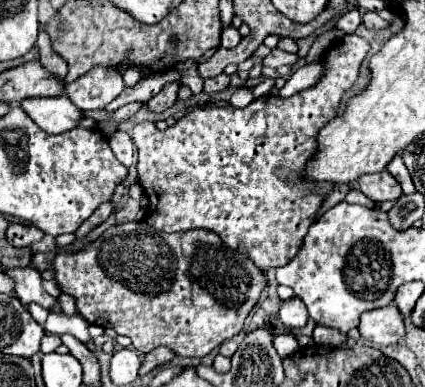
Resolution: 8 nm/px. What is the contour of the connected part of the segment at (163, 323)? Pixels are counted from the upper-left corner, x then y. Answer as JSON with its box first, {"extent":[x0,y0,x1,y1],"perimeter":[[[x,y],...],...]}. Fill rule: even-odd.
{"extent":[51,221,267,357],"perimeter":[[[145,221],[115,225],[91,247],[77,253],[57,253],[51,267],[55,271],[55,283],[63,293],[75,299],[77,311],[87,323],[109,327],[117,335],[129,337],[133,347],[141,353],[165,345],[181,357],[205,357],[223,341],[239,335],[245,317],[267,285],[265,273],[259,271],[247,255],[227,247],[217,233],[187,231],[169,235],[147,227]]]}

